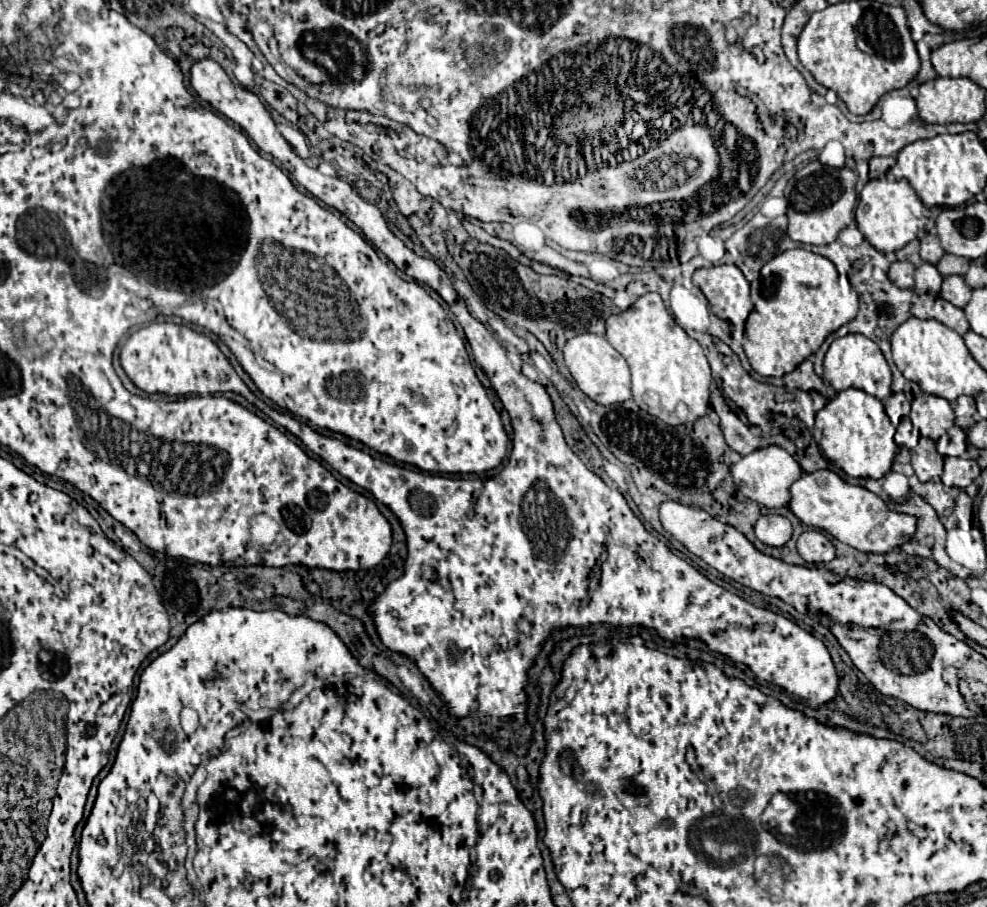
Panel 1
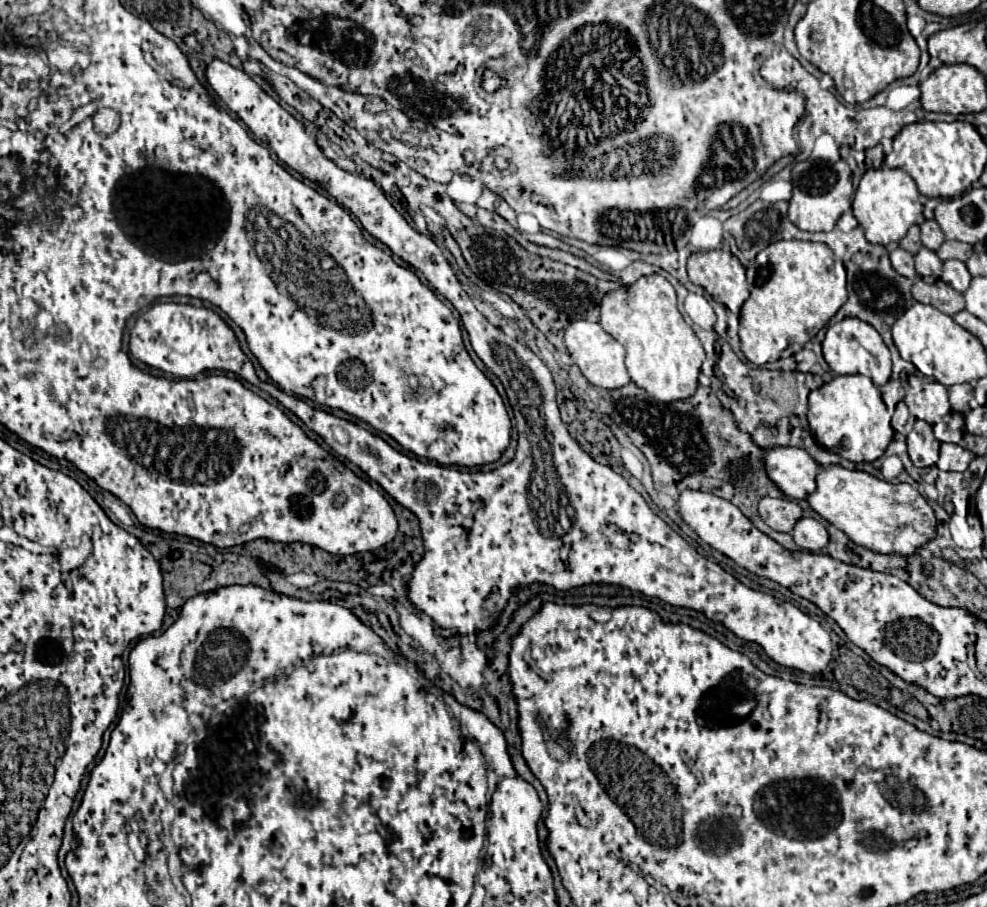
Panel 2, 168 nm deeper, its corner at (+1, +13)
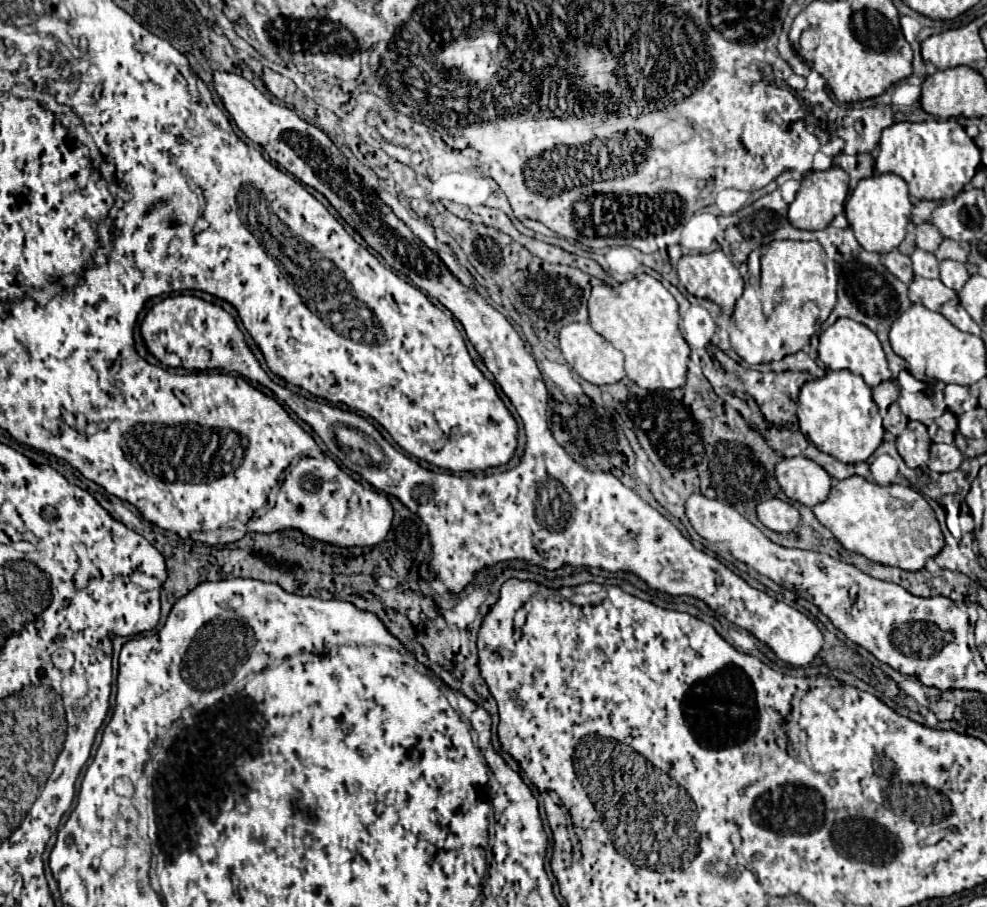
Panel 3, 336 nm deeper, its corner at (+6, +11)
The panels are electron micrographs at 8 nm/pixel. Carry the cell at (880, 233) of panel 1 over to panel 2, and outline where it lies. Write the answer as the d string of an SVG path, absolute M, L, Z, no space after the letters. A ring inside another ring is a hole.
M880 168L880 170L868 170L856 190L854 202L852 202L854 218L864 228L866 240L872 244L890 244L898 242L906 236L908 228L916 224L916 218L922 214L922 196L904 170L892 170L892 168Z

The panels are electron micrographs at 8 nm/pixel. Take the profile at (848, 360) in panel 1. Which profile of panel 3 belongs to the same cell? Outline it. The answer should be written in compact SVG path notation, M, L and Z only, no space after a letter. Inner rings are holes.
M851 318L837 320L819 336L819 358L831 370L851 370L853 374L863 376L863 380L871 388L885 380L891 380L891 372L887 368L887 358L879 338L865 324L859 324Z

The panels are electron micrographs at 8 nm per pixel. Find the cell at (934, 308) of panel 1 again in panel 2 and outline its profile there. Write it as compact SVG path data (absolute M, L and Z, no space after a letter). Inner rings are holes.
M918 278L916 284L912 286L912 296L914 300L930 304L950 316L964 308L964 296L946 282L942 282L940 278Z

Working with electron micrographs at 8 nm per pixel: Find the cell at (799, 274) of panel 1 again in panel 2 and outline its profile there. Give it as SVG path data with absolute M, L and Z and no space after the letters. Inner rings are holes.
M780 240L758 252L758 256L748 266L748 286L750 298L744 302L740 312L738 336L742 354L756 366L800 352L848 298L846 286L840 286L838 278L834 276L834 252L826 244L804 240Z

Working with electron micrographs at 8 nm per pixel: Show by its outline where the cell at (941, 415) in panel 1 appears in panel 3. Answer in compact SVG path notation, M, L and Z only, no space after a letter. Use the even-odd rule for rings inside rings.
M903 370L897 376L897 382L901 386L897 404L903 415L908 418L908 422L917 420L929 426L935 418L939 418L947 410L943 402L943 394L937 392L935 384L921 382L913 378L907 370Z

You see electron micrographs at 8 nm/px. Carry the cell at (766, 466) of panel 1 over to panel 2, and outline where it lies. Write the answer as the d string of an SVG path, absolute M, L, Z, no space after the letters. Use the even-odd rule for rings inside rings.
M772 448L764 456L764 464L772 482L790 498L802 500L816 490L820 464L800 448Z

